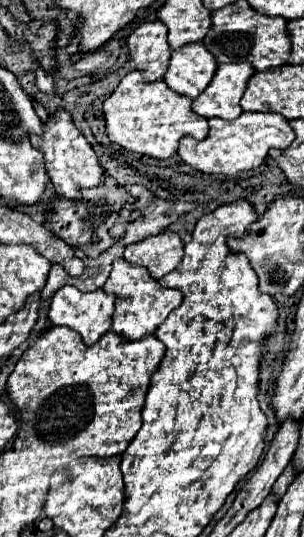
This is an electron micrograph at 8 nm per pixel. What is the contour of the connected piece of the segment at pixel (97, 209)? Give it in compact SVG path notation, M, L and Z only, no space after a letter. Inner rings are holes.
M103 183L103 185L95 187L95 189L85 189L83 191L83 201L55 199L53 213L47 219L47 227L51 231L55 231L59 237L63 237L63 241L71 243L73 247L83 249L91 257L97 257L101 251L105 251L111 245L109 229L115 223L115 217L117 217L119 209L123 209L123 205L129 203L129 201L133 201L133 197L125 189L109 189ZM93 235L99 237L97 245L91 245Z

